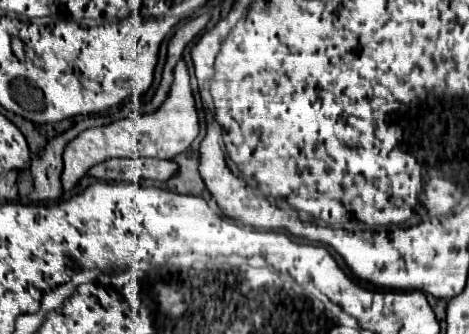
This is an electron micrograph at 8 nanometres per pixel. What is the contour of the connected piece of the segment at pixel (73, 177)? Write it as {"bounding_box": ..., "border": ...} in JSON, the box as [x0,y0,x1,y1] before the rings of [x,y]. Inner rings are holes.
{"bounding_box":[60,61,200,191],"border":[[[178,61],[174,67],[174,81],[172,81],[168,99],[154,113],[150,113],[150,115],[134,113],[134,115],[114,121],[110,125],[86,129],[64,147],[64,153],[62,153],[64,169],[62,169],[62,177],[60,177],[64,183],[64,191],[72,191],[78,185],[78,181],[88,173],[90,167],[94,167],[96,163],[102,163],[106,159],[112,159],[112,157],[172,159],[190,147],[190,143],[198,137],[198,129],[200,129],[198,113],[196,113],[194,97],[190,91],[190,75],[188,75],[186,63]]]}

